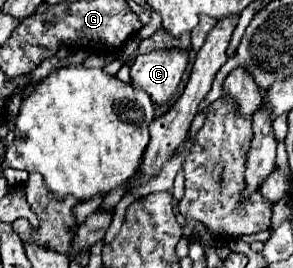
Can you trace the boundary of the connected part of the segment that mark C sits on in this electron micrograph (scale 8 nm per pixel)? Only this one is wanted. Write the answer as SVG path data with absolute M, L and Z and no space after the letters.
M163 49L139 55L131 65L131 85L143 89L155 105L165 105L181 83L189 53L181 49Z

